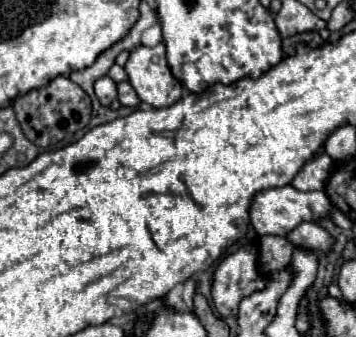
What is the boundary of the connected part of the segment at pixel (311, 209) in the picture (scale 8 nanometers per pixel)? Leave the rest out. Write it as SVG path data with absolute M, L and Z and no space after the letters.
M293 185L265 189L255 195L253 207L251 207L251 225L259 235L279 235L285 237L291 229L295 229L303 221L319 223L323 217L327 217L327 193L325 191L297 191Z

